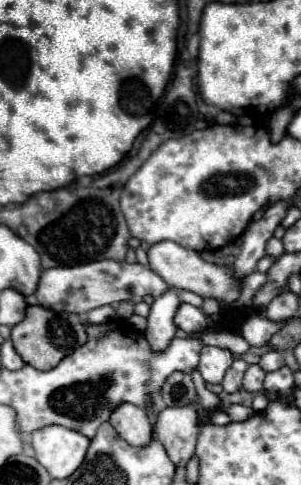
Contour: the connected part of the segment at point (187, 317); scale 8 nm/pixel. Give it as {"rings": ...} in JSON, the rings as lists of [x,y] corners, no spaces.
{"rings":[[[182,303],[180,309],[176,311],[174,323],[178,329],[182,329],[186,333],[198,333],[198,331],[204,331],[208,327],[206,315],[198,307],[192,307],[186,303]]]}

